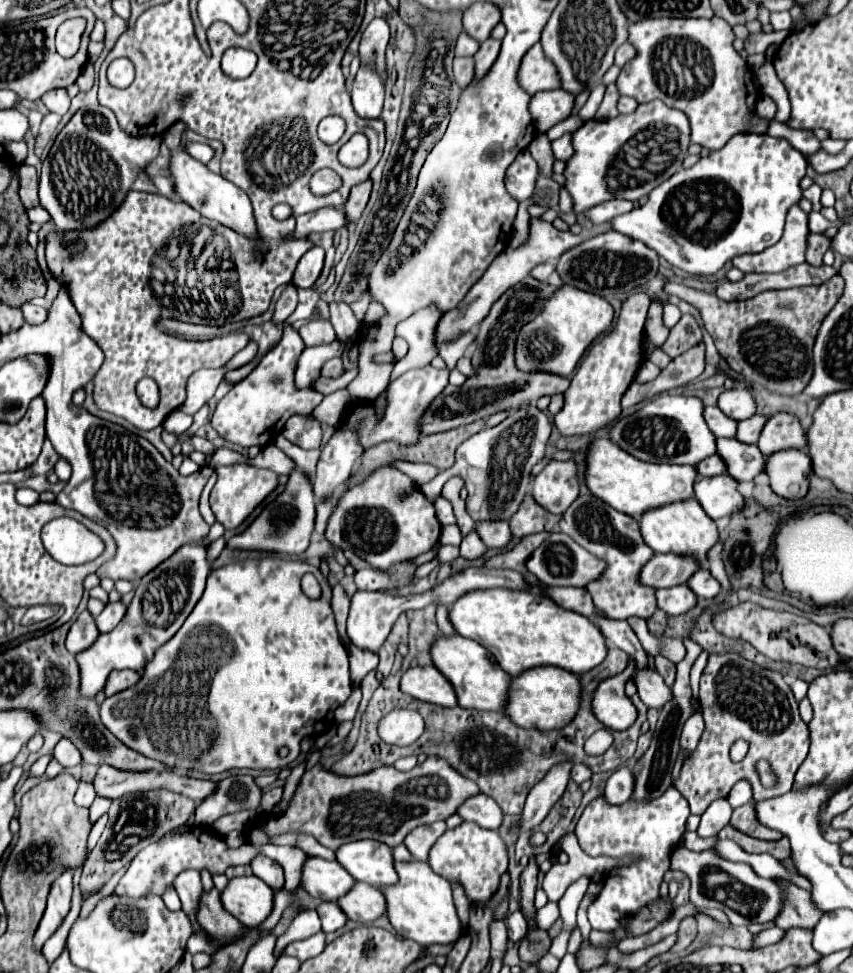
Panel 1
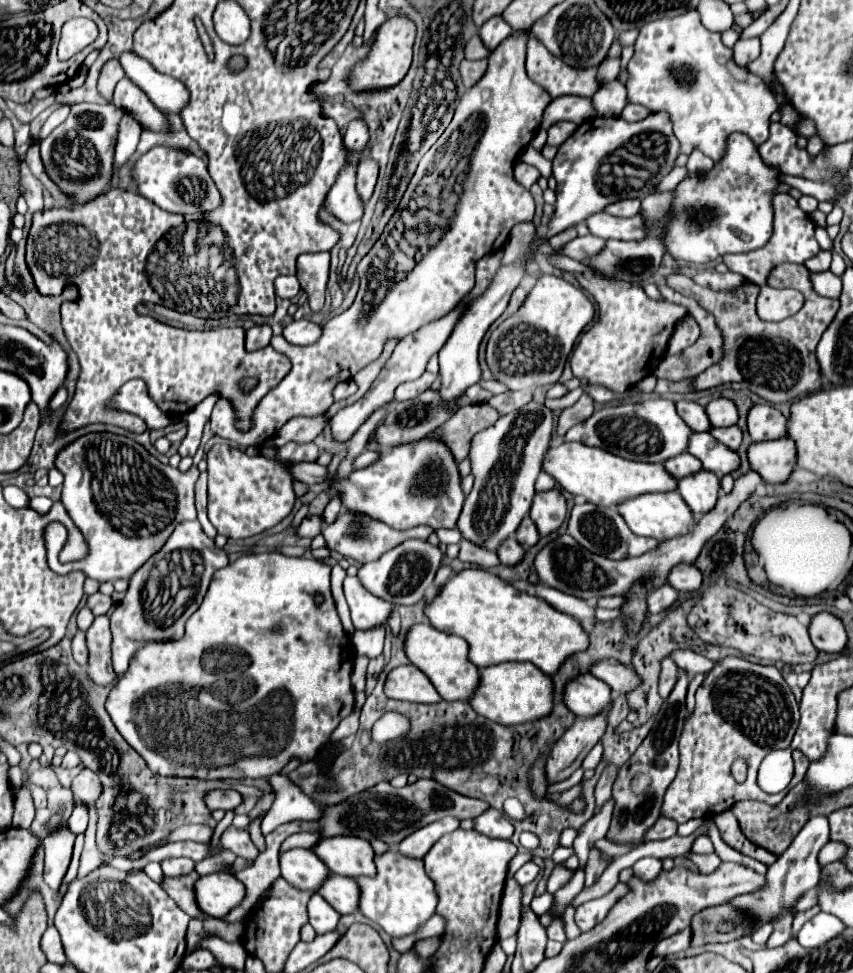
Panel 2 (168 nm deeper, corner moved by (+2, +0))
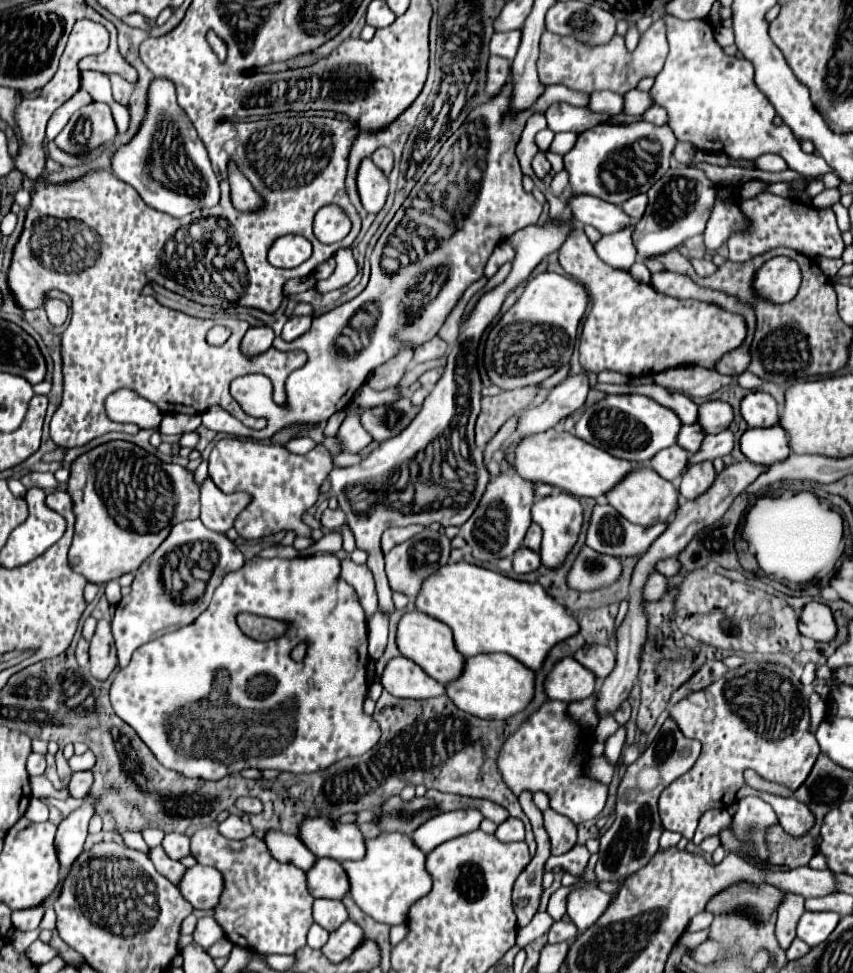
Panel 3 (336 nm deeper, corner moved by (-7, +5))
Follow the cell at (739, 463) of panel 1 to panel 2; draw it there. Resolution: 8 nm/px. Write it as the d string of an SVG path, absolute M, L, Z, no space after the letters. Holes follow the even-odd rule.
M710 432L692 434L692 440L688 440L688 452L698 458L706 470L714 474L730 474L740 466L738 454L716 442Z

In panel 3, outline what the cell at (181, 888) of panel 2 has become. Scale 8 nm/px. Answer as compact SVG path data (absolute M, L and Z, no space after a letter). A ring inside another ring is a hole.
M153 847L151 853L149 853L149 857L151 857L155 869L157 869L163 877L167 877L173 885L179 885L179 883L181 883L185 871L187 871L187 867L185 867L181 861L169 859L169 857L165 855L163 847Z

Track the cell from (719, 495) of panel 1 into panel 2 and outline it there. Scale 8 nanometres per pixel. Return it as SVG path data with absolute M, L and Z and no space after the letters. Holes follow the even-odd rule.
M700 470L692 476L684 476L678 480L678 494L690 506L696 520L714 508L718 500L718 490L720 478L708 470Z

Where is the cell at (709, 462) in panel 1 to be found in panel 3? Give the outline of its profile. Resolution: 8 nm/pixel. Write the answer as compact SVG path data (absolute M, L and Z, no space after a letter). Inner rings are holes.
M673 445L673 447L667 447L665 451L659 451L651 461L649 465L665 479L673 481L673 483L679 483L683 471L689 467L689 453L685 449L681 449L679 445Z

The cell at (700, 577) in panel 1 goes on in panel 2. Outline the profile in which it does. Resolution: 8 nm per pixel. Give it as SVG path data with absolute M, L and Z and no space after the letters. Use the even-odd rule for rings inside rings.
M676 564L672 572L668 572L668 584L678 592L694 592L702 584L702 572L692 564Z

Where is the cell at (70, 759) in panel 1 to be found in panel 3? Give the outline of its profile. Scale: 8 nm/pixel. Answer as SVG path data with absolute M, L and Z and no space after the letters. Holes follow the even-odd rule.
M85 751L83 755L73 755L69 759L69 765L73 771L85 771L85 769L91 769L95 765L95 755L91 751Z

